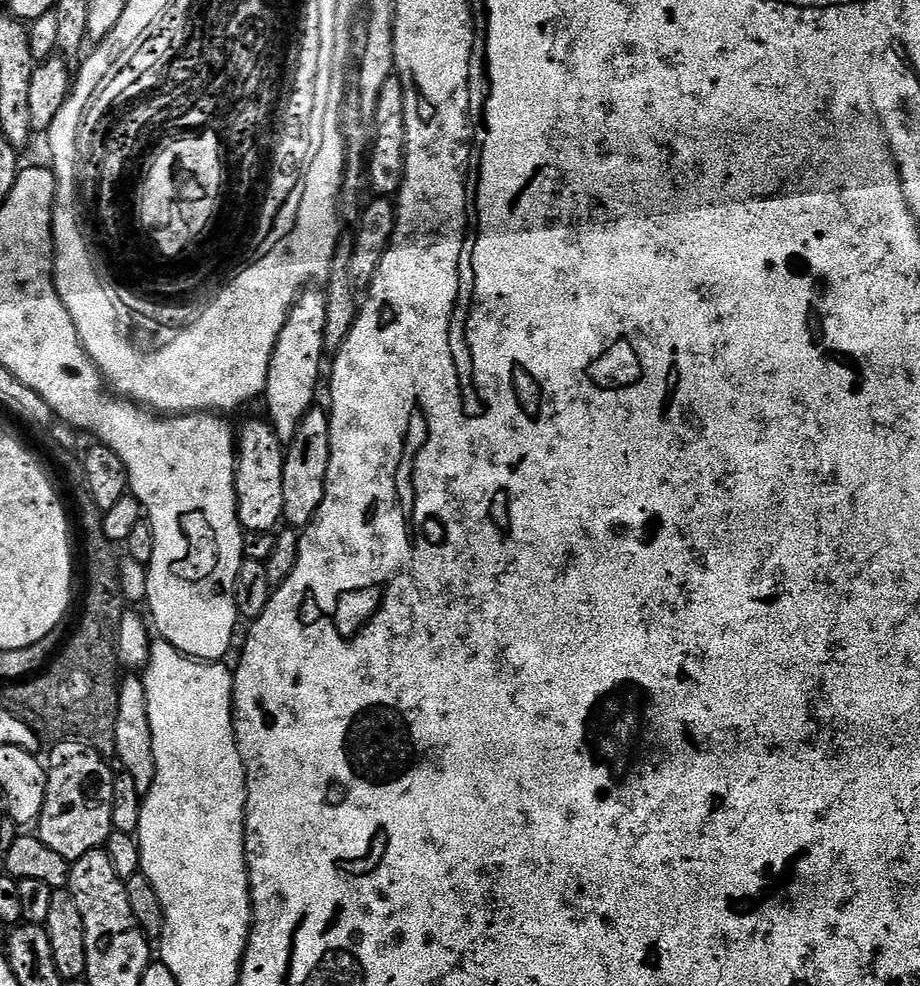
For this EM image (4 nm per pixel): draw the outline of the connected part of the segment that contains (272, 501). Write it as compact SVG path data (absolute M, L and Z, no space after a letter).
M267 419L248 420L238 428L236 509L240 526L247 532L272 532L281 527L284 518L282 470L285 451L286 445L280 441Z

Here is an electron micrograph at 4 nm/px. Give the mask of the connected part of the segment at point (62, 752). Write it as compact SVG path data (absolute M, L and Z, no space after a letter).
M64 738L61 744L56 744L52 748L52 753L49 754L48 760L46 756L46 771L48 774L48 785L46 786L46 802L42 806L42 814L38 821L38 835L42 842L46 842L46 846L50 846L50 850L54 850L57 854L62 854L62 858L68 861L74 861L82 858L82 854L90 854L90 850L95 848L104 848L107 845L110 834L112 833L112 807L114 806L114 778L112 777L114 768L105 757L101 756L91 744L86 744L82 740L74 740Z

